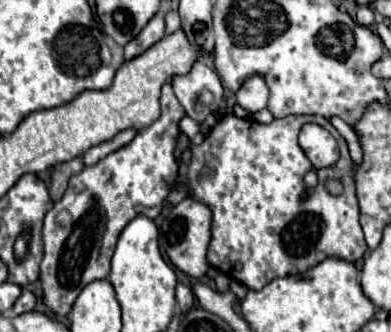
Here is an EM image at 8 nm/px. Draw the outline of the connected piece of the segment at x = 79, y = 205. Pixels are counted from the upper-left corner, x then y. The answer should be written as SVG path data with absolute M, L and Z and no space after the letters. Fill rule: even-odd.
M165 82L161 88L161 118L153 122L151 126L143 128L131 144L123 146L117 152L111 152L107 158L97 162L95 166L85 166L79 174L71 176L69 188L65 190L63 198L59 204L55 204L43 220L43 244L45 244L45 254L39 266L39 280L41 280L41 290L43 290L43 304L57 316L67 316L71 312L73 302L81 294L81 290L95 280L103 280L109 276L109 264L111 256L117 244L117 238L121 230L127 226L131 218L137 214L143 214L147 218L155 218L161 208L163 208L163 198L171 192L175 178L177 178L177 160L175 160L175 140L179 134L179 120L185 114L183 106L175 98L171 84ZM59 210L67 210L71 214L71 224L69 226L59 226L55 222L55 216Z

